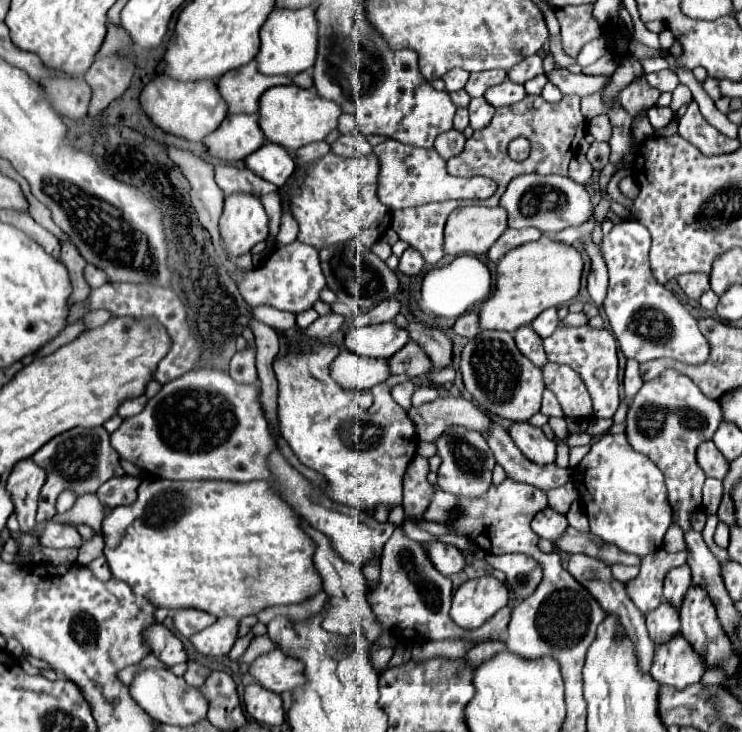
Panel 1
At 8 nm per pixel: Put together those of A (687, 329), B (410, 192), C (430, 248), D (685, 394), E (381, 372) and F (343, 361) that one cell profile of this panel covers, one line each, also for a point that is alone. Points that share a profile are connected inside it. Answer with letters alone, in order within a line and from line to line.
A
B
C
D
E F

